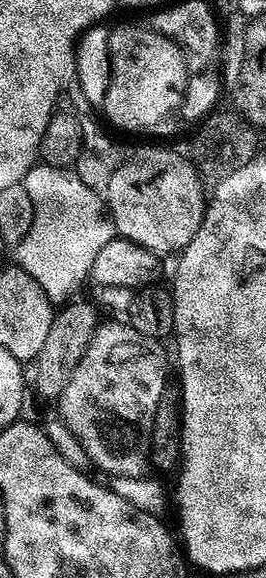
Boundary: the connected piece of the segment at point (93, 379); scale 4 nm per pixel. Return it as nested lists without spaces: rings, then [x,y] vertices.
[[[102,321],[98,325],[93,340],[83,360],[71,372],[71,380],[63,388],[59,396],[61,410],[60,418],[71,428],[75,440],[79,440],[82,451],[90,463],[94,462],[101,470],[106,470],[109,476],[139,477],[146,473],[147,454],[144,449],[133,450],[137,446],[137,438],[144,439],[147,431],[153,426],[153,417],[161,399],[166,397],[165,377],[171,374],[171,358],[165,355],[165,350],[158,339],[143,336],[128,321]]]

